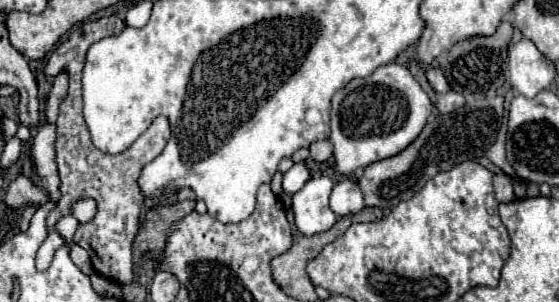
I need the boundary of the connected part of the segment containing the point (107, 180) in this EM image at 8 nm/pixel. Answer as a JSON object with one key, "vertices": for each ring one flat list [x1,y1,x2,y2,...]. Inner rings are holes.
{"vertices":[[103,17,99,21,87,21,81,29,75,29,65,43,57,47,57,51,51,55,45,75,57,75,61,69,67,67,69,71,69,95,63,99,59,107,57,117,57,135,59,135,59,177,61,177,61,211,69,213,71,205,79,199,91,197,97,201,97,215,85,223,85,227,77,229,75,243,89,251,93,269,103,275,109,281,115,281,119,285,133,283,133,261,131,261,131,243,133,235,137,235,139,227,139,213,143,205,143,191,137,185,137,179,141,175,141,169,145,163,149,163,153,157,157,157,171,137,169,121,164,116,158,116,150,127,131,145,125,153,109,155,95,149,91,143,89,129,83,121,81,113,81,73,85,65,85,55,89,47,105,37,119,35,121,31,93,31,93,27,125,27,125,23,117,17]]}

